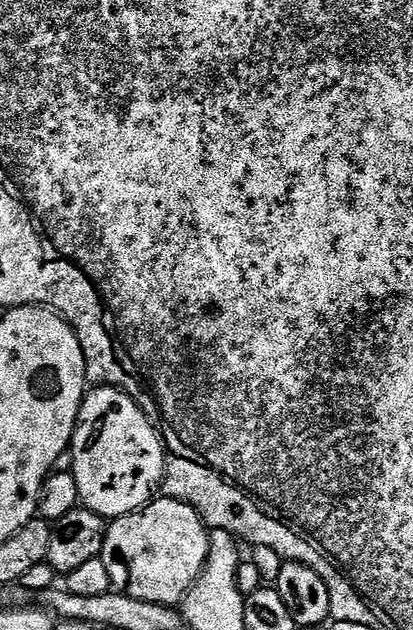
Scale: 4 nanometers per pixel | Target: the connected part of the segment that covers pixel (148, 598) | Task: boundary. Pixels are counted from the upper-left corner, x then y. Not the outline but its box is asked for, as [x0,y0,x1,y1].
[99,495,209,607]

